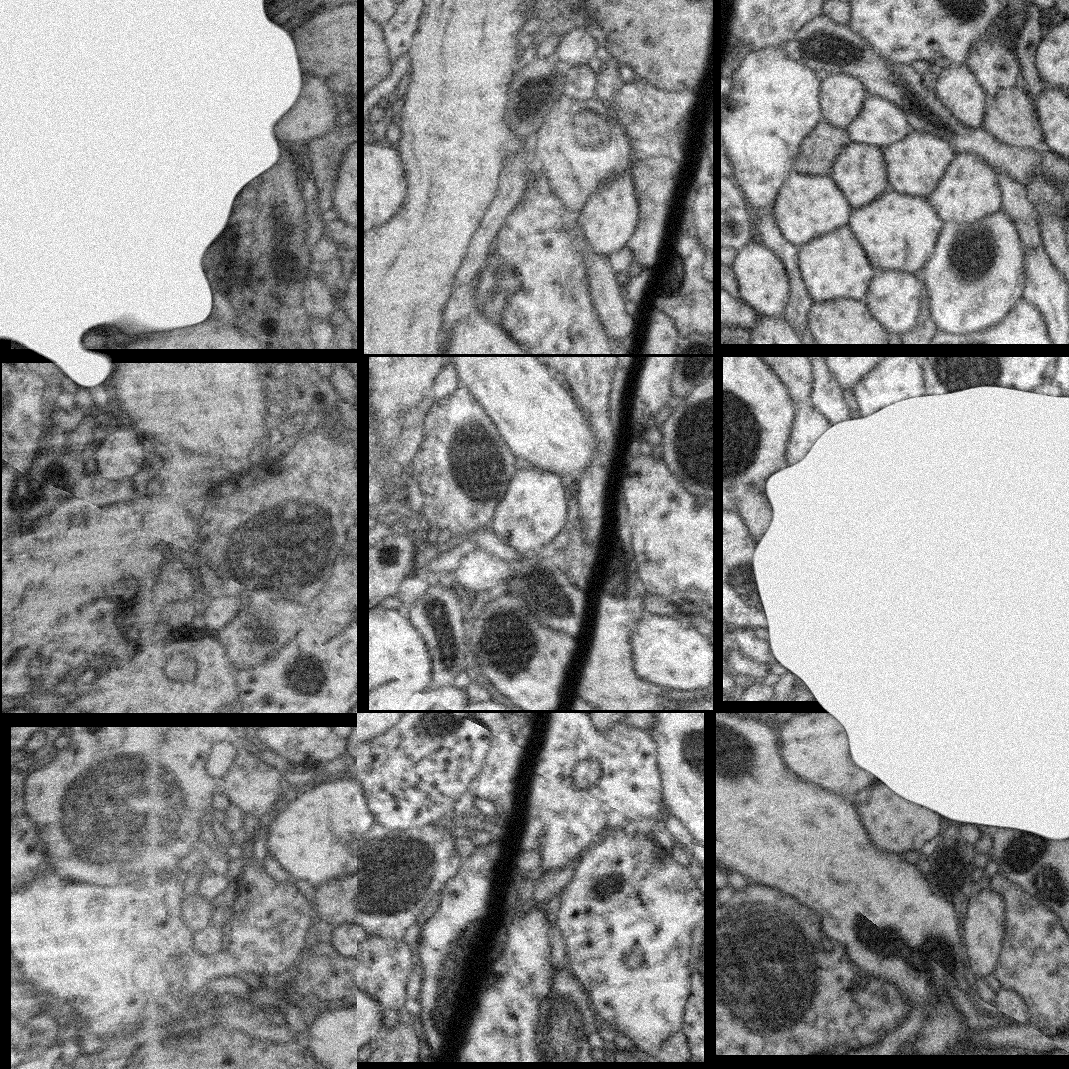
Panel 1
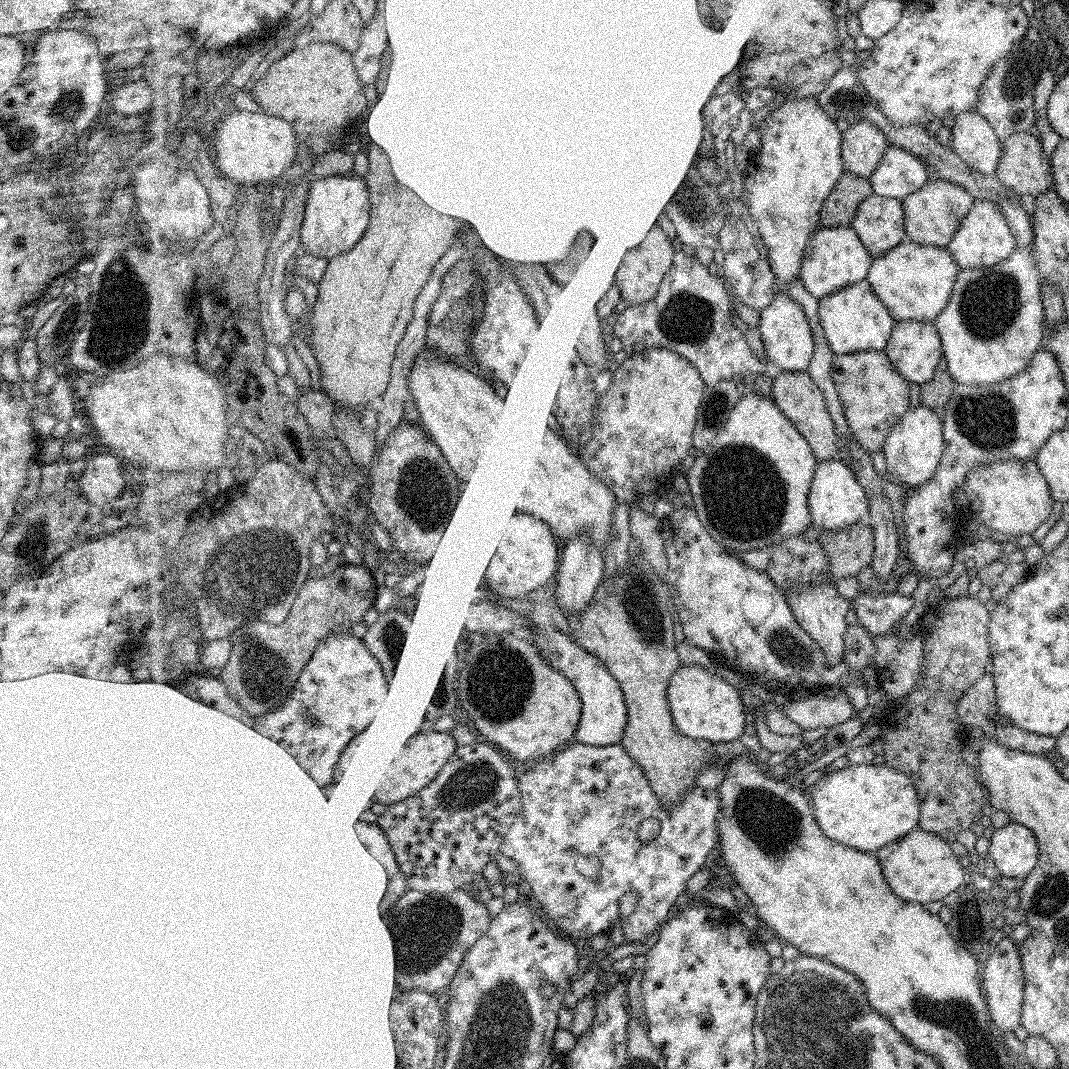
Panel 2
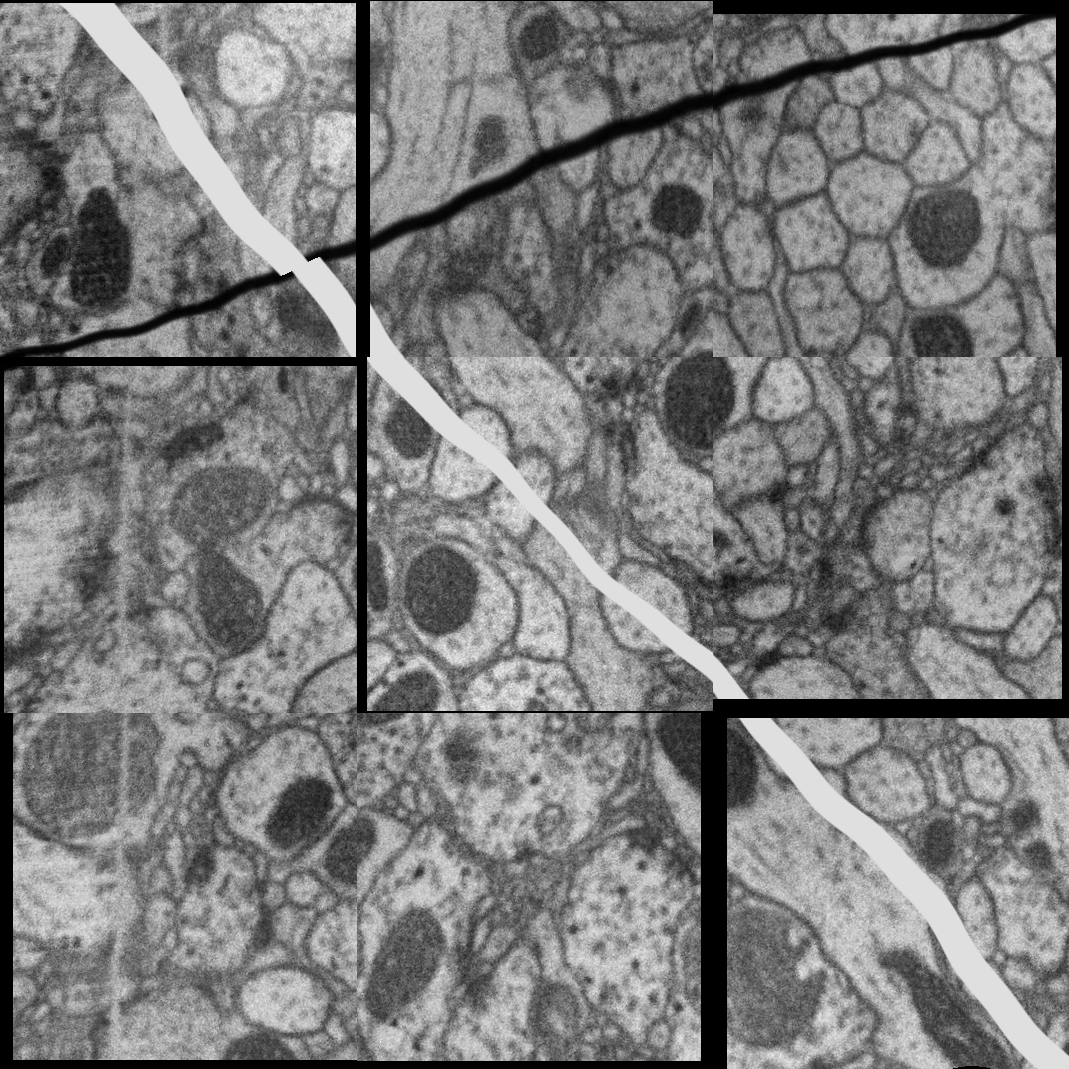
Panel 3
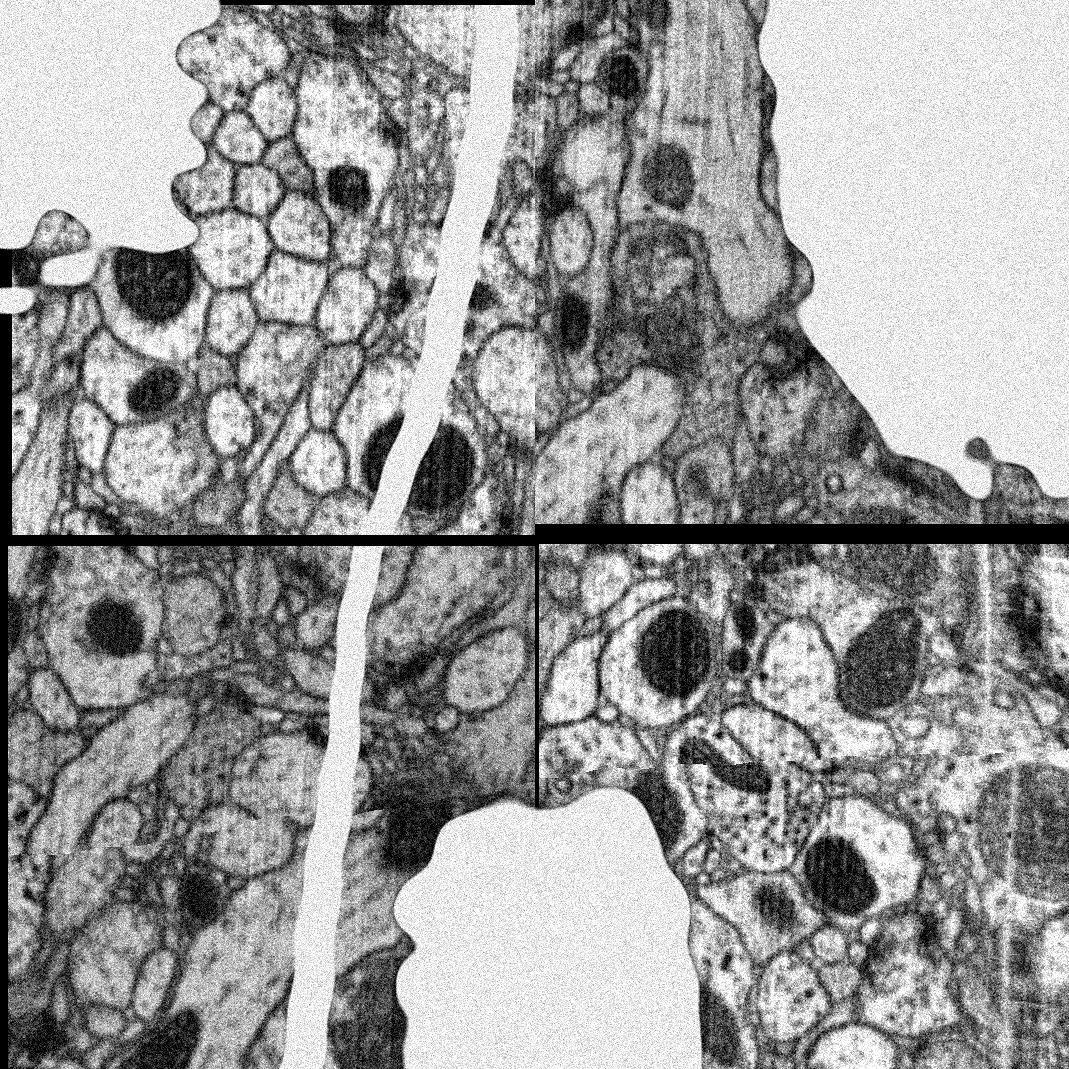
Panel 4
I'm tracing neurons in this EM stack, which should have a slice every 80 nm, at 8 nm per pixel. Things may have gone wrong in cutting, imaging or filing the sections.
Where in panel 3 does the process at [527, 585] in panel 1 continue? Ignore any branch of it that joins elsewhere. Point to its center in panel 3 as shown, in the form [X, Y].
[542, 632]

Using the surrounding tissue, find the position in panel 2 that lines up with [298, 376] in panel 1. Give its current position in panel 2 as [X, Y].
[267, 398]

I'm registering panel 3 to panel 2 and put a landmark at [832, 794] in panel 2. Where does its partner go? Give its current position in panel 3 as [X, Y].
[776, 688]

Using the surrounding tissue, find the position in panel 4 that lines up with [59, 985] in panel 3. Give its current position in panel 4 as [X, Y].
[1061, 1042]

